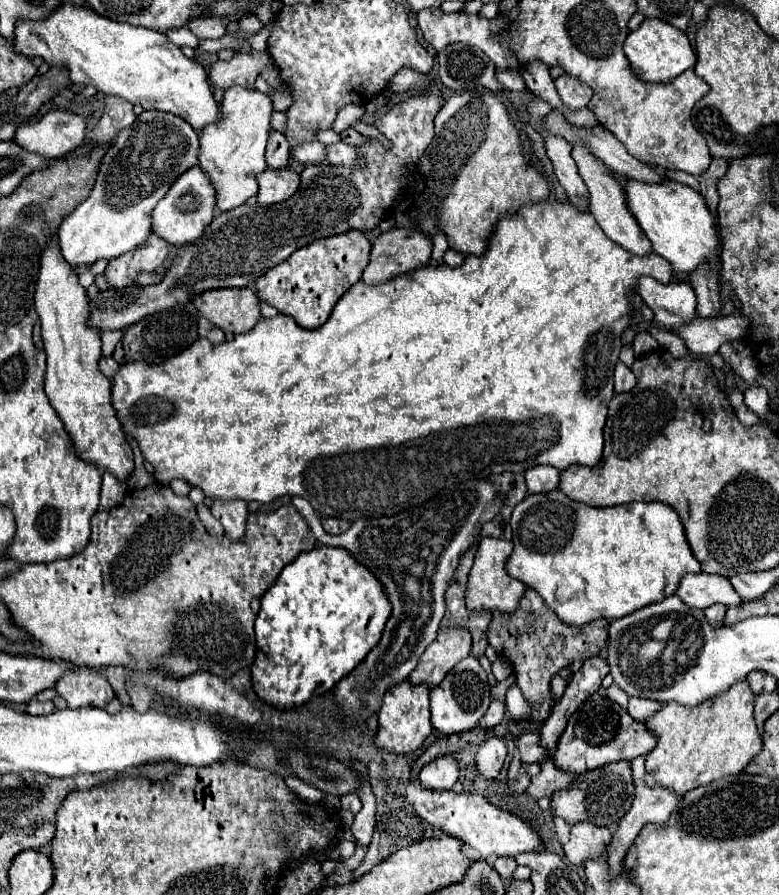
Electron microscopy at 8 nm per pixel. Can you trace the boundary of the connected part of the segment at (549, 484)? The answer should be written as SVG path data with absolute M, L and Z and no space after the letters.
M538 465L532 467L524 473L526 479L526 487L528 493L548 493L552 489L558 487L560 481L560 471L554 467L546 467L546 465Z

